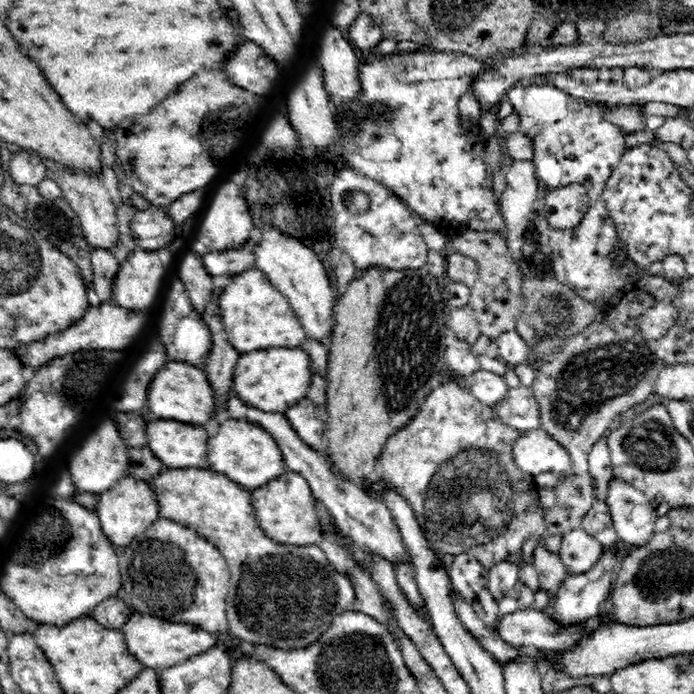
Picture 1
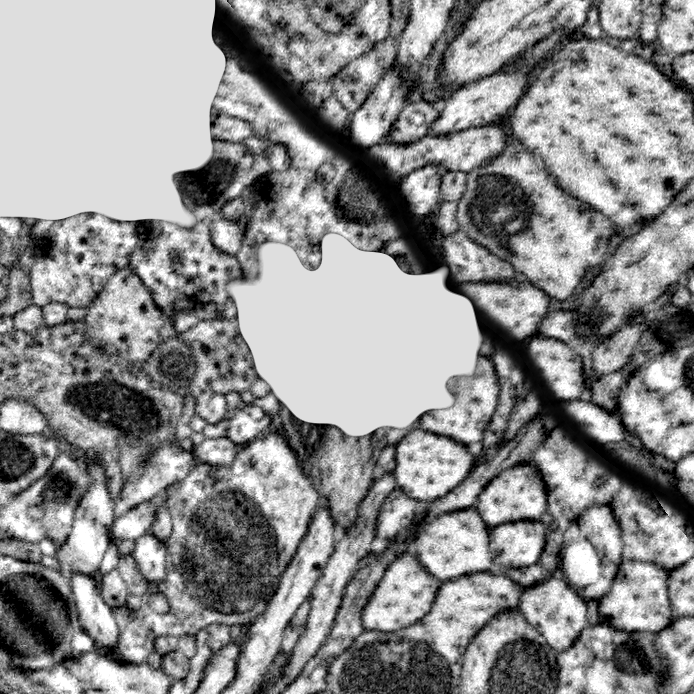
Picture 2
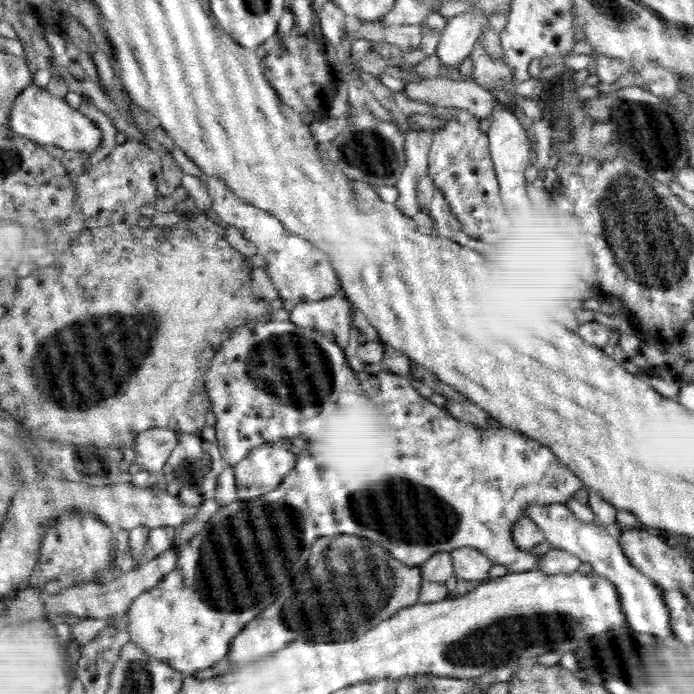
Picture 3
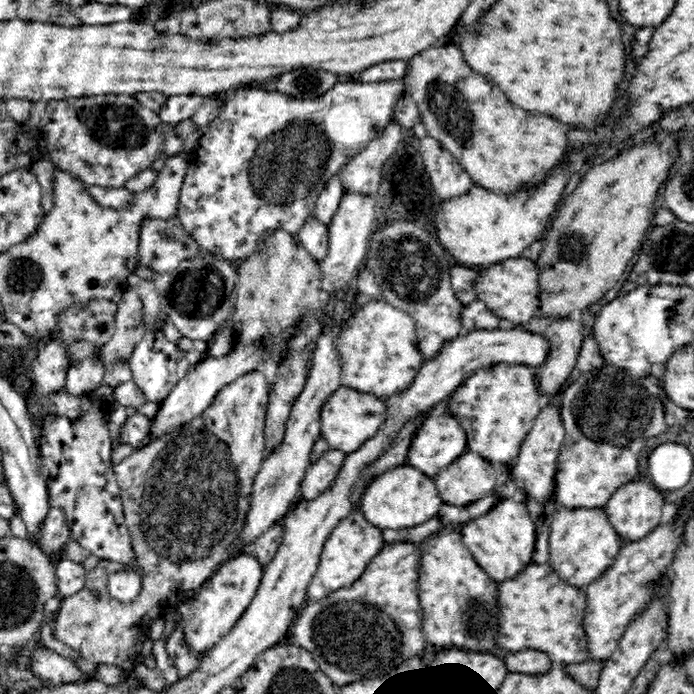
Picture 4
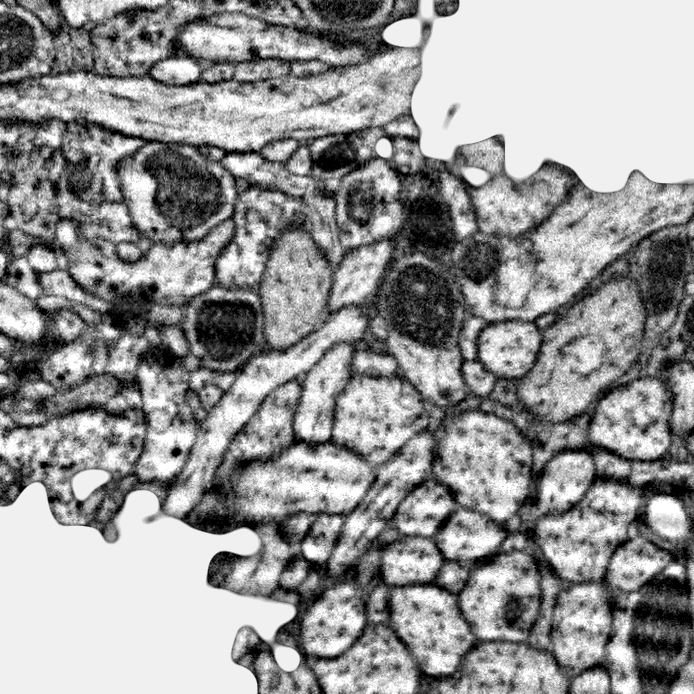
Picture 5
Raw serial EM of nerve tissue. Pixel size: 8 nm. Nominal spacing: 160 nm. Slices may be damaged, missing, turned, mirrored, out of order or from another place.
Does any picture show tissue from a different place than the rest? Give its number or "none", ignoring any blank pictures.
3

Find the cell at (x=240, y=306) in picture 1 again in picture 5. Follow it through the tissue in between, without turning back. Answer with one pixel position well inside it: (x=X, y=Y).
(x=374, y=416)

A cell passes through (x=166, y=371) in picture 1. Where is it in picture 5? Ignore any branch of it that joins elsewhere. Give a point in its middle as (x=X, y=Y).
(x=422, y=514)

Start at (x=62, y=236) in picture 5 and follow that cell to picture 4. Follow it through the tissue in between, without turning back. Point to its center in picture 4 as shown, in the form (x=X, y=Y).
(x=83, y=252)

